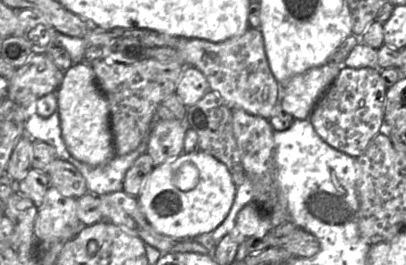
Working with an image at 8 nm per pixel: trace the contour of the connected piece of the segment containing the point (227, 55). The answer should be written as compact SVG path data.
M249 27L242 35L219 43L196 38L179 39L176 50L186 66L196 67L205 75L210 89L220 95L230 107L241 108L252 115L265 119L271 118L276 104L280 102L280 83L270 69L263 35L259 29Z

